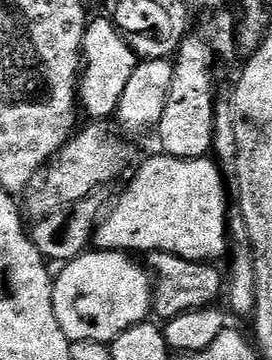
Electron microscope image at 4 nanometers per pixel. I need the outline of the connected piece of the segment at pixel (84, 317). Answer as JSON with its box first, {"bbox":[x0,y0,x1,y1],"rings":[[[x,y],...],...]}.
{"bbox":[53,249,153,344],"rings":[[[92,249],[54,275],[53,312],[57,312],[57,324],[71,343],[97,340],[110,344],[121,332],[148,321],[153,310],[153,278],[131,258],[118,250]]]}

